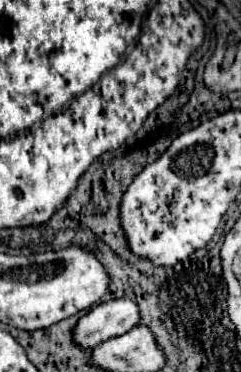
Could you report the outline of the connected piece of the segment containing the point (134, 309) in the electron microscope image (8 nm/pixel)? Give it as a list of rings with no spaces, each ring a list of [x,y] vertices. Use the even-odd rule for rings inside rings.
[[[113,299],[99,303],[85,313],[75,327],[73,343],[79,347],[95,347],[111,337],[119,337],[139,325],[139,307],[129,299]]]

